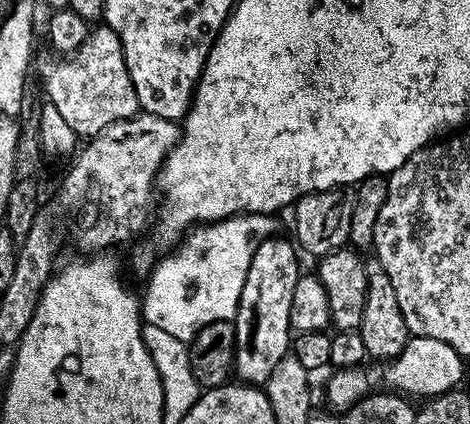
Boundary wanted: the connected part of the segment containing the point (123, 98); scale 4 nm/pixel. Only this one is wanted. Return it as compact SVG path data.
M106 23L92 28L85 43L81 43L81 47L77 47L77 51L66 59L48 56L39 61L38 80L42 92L79 139L93 138L102 129L109 127L109 123L129 119L140 112L137 91L133 91L129 67L125 67L121 39L117 39L117 35Z

